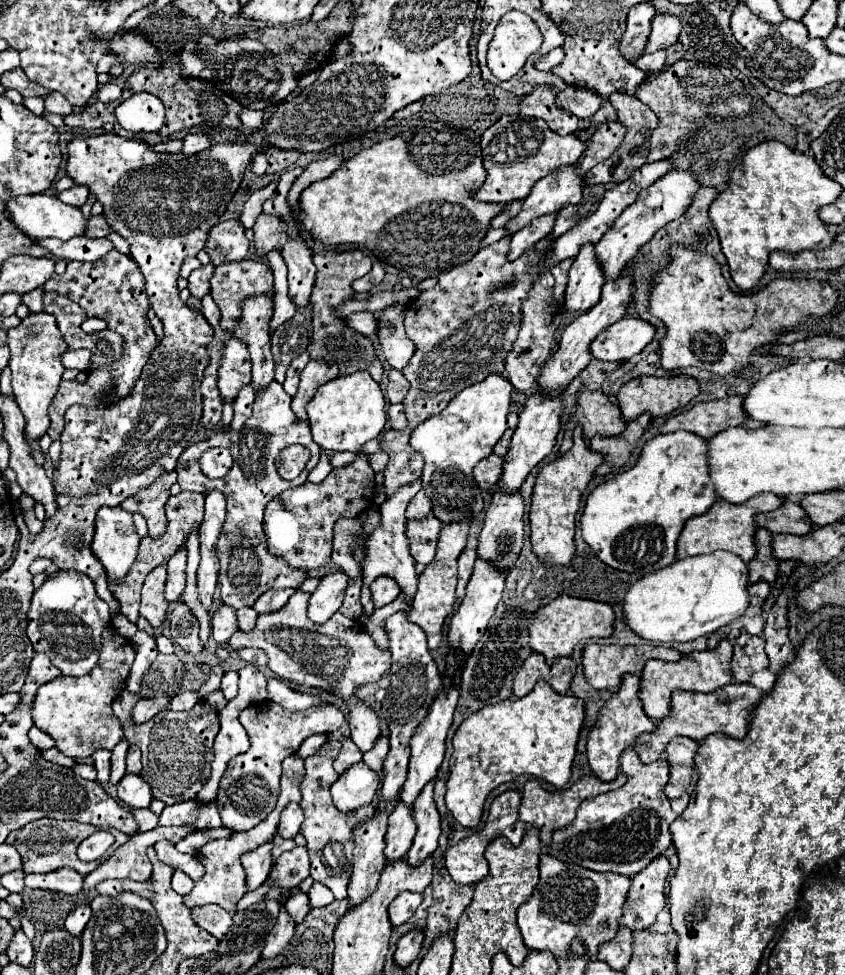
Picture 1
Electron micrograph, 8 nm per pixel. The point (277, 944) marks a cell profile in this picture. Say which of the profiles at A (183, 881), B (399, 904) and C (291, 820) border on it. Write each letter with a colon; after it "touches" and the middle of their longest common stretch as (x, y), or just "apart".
A: apart
B: apart
C: apart

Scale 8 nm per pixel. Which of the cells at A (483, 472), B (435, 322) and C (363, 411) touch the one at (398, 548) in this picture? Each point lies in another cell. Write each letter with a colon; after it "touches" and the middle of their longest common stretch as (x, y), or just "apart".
A: apart
B: touches (403, 485)
C: apart

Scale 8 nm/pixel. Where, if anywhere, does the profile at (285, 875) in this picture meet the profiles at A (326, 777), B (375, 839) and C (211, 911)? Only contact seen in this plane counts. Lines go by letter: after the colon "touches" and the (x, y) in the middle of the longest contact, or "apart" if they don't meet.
A: touches (309, 860)
B: apart
C: apart

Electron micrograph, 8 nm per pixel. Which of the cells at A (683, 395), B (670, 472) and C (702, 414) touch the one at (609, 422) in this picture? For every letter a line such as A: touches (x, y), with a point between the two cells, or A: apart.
A: touches (621, 413)
B: apart
C: apart

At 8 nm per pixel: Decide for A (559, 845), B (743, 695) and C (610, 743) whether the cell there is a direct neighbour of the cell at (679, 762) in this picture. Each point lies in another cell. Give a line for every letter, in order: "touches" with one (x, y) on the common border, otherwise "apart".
A: touches (667, 780)
B: touches (676, 737)
C: apart

